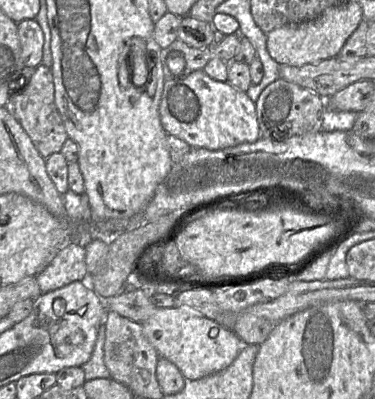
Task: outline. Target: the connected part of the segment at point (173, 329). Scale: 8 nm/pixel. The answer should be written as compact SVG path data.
M189 307L156 308L142 325L158 355L175 364L185 380L198 380L226 369L243 346L234 331Z

